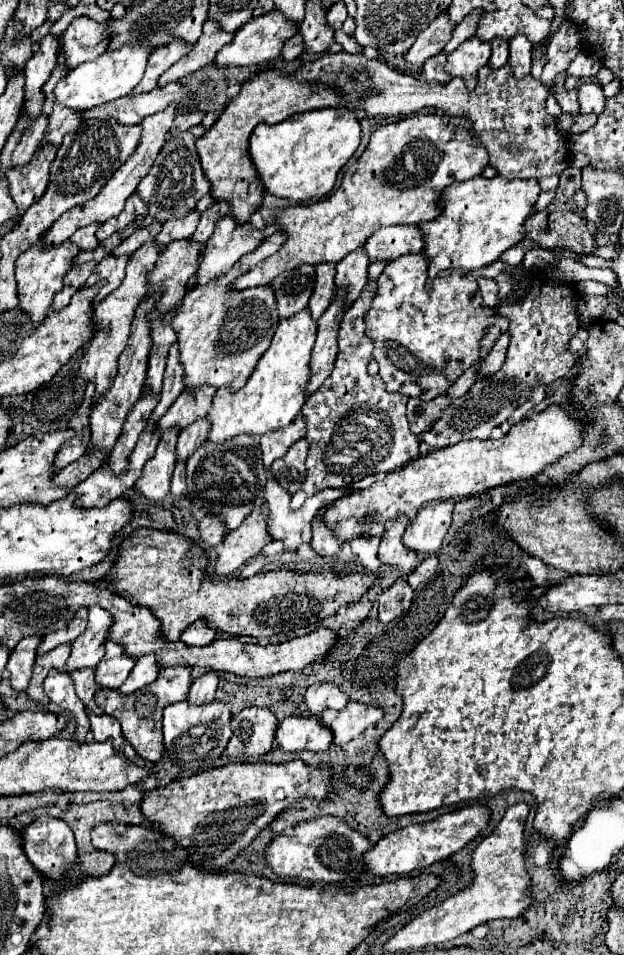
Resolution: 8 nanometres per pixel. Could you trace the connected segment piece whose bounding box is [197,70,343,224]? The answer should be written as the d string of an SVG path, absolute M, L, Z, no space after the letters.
M267 70L255 76L253 80L243 82L239 94L227 102L219 120L201 138L197 138L197 154L205 178L209 178L211 182L213 200L227 202L229 212L237 224L249 222L251 214L261 206L263 200L263 186L259 186L255 168L247 158L247 138L251 136L251 130L259 122L277 124L297 112L327 108L337 104L343 104L343 98L335 98L335 90L323 90L323 86L299 86L299 82L291 82L291 78L283 78L281 72Z

